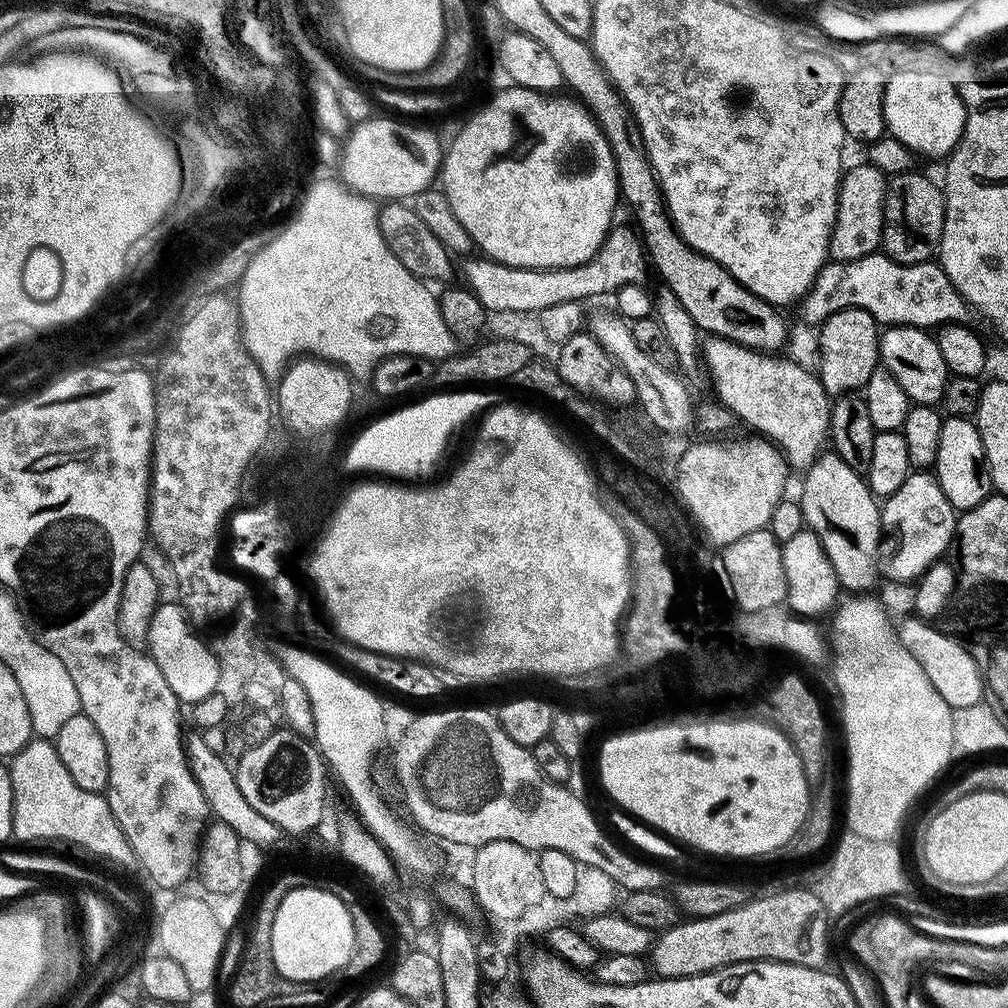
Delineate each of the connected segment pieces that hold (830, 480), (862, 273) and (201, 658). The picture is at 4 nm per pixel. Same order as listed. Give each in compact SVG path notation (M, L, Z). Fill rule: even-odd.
M832 450L825 451L803 473L804 493L798 496L798 503L803 512L803 523L816 533L837 572L837 578L845 589L847 587L852 594L868 594L873 591L876 579L882 574L882 562L880 566L880 540L882 531L880 523L881 505L877 497L873 495L868 486L867 479L863 475L855 473Z
M883 251L872 252L866 258L832 260L825 264L821 272L817 274L816 281L812 283L812 289L804 297L803 308L805 322L814 324L814 326L822 325L824 320L830 318L831 315L847 308L866 310L866 313L872 314L880 326L896 325L925 330L957 322L968 322L971 321L971 316L974 316L973 309L962 298L962 294L958 294L954 282L950 282L950 278L944 273L939 263L903 264L894 262L890 257L884 255Z
M161 603L160 610L156 613L154 635L151 637L152 648L150 647L150 655L156 661L158 670L162 670L162 678L166 678L170 690L174 690L176 697L185 705L196 704L199 700L214 695L222 672L217 649L204 641L203 634L192 625L188 615L190 612L187 607Z

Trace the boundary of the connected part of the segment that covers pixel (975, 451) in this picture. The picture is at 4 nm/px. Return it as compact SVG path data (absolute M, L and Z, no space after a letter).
M945 417L940 424L938 436L934 475L942 486L942 492L956 511L972 509L992 492L982 438L978 434L976 423L969 417Z

